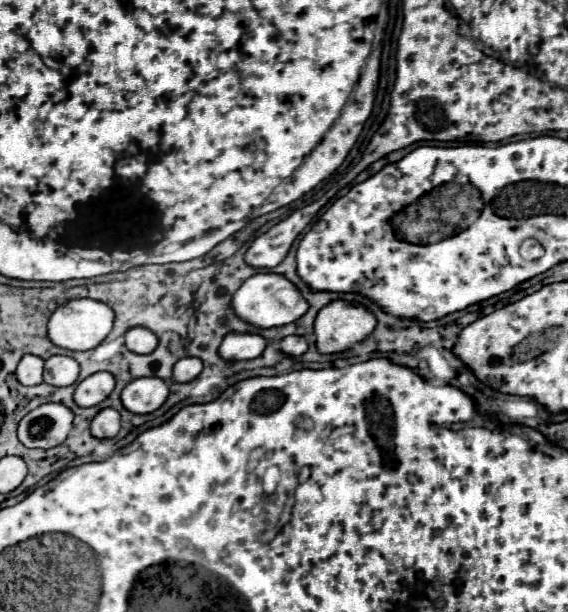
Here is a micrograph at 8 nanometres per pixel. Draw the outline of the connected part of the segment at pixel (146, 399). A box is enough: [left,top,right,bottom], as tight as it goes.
[121,376,169,414]

